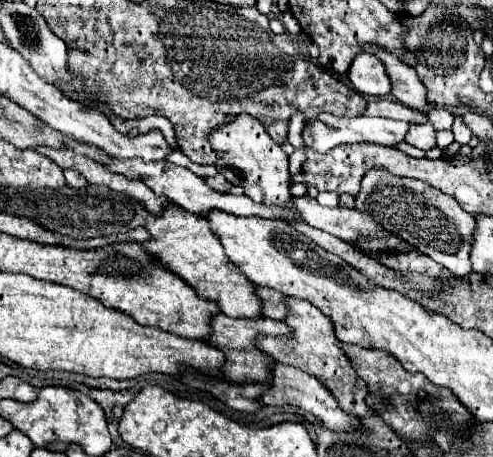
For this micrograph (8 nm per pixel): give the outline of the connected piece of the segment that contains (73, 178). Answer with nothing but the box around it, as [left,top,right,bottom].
[65,169,87,189]

